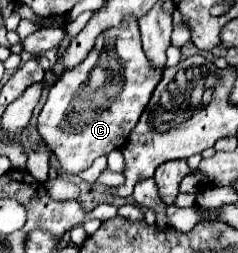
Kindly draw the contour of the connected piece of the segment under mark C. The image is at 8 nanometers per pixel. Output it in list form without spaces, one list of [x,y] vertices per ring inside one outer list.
[[[128,16],[122,20],[118,28],[104,30],[98,38],[94,48],[88,52],[86,60],[76,64],[74,68],[64,70],[62,78],[50,88],[48,100],[38,116],[38,132],[42,140],[52,148],[52,154],[58,158],[58,164],[62,172],[66,174],[78,174],[104,154],[110,154],[116,148],[122,148],[122,144],[128,140],[130,132],[140,120],[142,110],[146,108],[154,88],[162,80],[162,68],[152,66],[152,62],[146,58],[142,50],[142,40],[138,32],[138,22]]]

